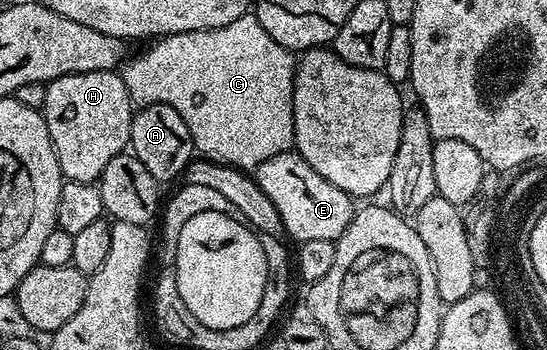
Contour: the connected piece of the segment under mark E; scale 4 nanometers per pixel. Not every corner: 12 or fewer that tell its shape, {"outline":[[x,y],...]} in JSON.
{"outline":[[294,150],[255,168],[286,234],[341,238],[357,210]]}

